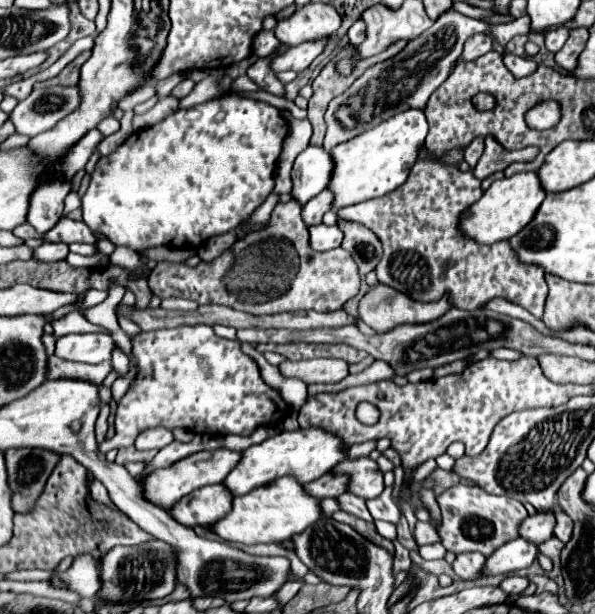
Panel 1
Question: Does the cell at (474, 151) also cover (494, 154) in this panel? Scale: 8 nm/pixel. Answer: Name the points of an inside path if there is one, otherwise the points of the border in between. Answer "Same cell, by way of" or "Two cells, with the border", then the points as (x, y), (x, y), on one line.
Two cells, with the border (472, 170), (476, 167), (478, 160), (480, 160), (482, 154), (484, 153), (485, 137)

